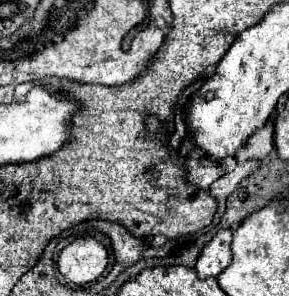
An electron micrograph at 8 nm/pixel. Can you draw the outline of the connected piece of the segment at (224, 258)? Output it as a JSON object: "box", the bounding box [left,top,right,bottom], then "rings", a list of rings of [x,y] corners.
{"box":[197,230,231,278],"rings":[[[219,230],[215,238],[201,250],[197,258],[197,274],[201,278],[219,276],[231,264],[231,230]]]}

